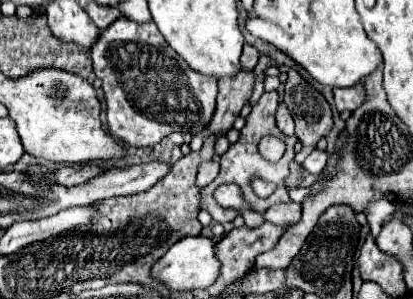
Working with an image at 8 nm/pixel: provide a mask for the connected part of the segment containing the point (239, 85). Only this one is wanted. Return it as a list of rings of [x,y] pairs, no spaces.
[[[241,71],[237,77],[225,77],[225,81],[219,81],[217,113],[213,115],[207,133],[223,133],[231,129],[243,105],[249,101],[253,93],[253,85],[255,85],[253,71]]]

